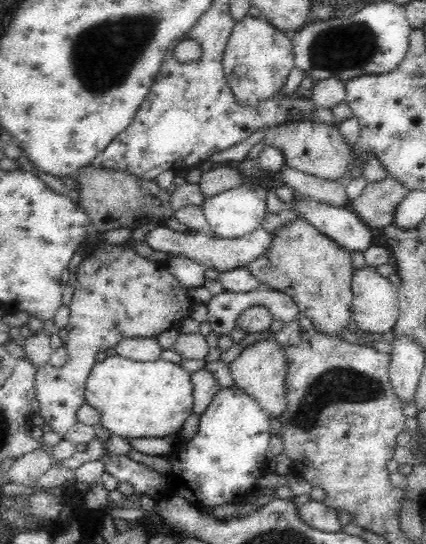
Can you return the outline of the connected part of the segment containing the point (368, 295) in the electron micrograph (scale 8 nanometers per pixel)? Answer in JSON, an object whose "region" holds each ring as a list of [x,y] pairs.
{"region":[[[363,266],[354,270],[352,276],[352,315],[358,325],[359,333],[384,334],[392,331],[398,316],[400,316],[399,297],[397,287],[388,279],[380,275],[372,266]]]}

